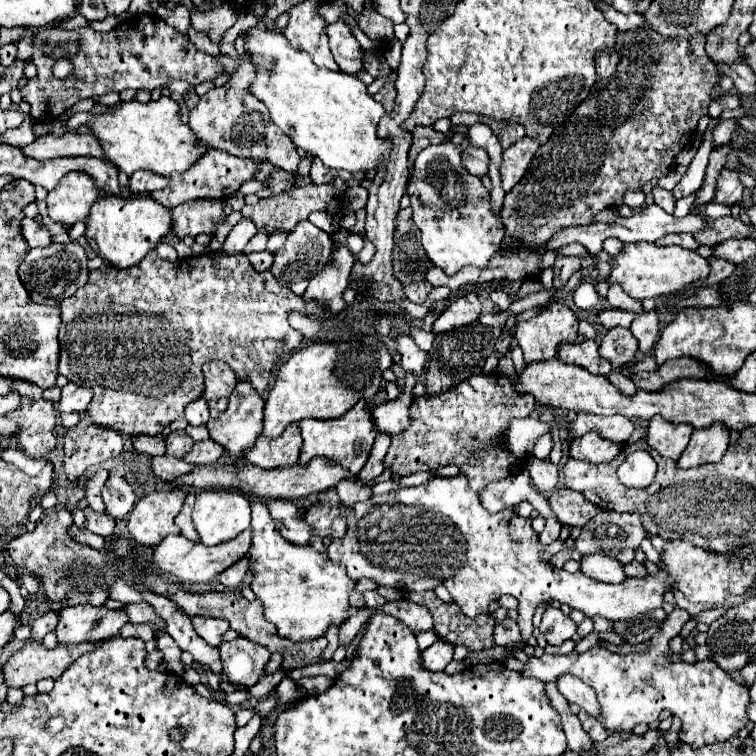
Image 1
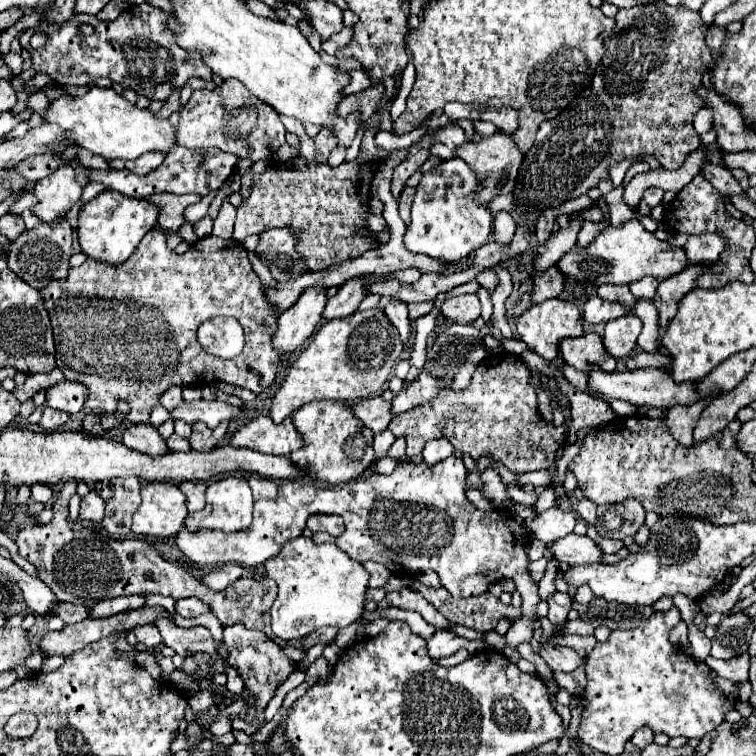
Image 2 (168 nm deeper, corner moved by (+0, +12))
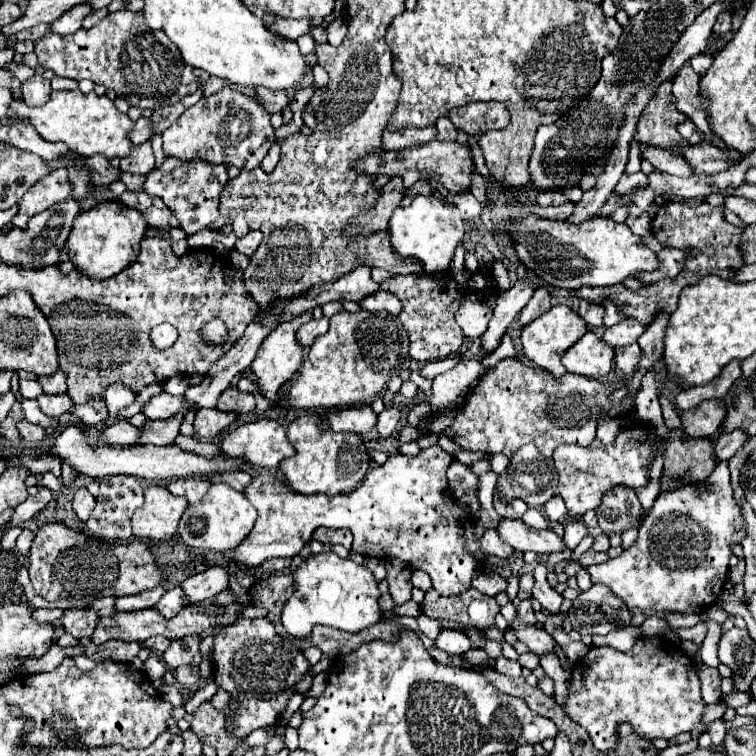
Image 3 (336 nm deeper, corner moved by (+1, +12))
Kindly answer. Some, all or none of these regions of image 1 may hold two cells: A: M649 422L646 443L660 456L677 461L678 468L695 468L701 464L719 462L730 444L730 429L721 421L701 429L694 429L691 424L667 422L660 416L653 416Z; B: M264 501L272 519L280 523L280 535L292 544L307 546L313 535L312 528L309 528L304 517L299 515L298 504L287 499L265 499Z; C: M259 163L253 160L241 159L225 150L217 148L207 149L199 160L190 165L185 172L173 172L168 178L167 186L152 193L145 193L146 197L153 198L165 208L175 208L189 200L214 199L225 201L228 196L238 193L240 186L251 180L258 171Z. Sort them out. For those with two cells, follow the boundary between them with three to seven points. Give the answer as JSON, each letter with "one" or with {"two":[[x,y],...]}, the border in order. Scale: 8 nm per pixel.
{"A":{"two":[[694,429],[687,446],[676,460]]},"B":"one","C":"one"}

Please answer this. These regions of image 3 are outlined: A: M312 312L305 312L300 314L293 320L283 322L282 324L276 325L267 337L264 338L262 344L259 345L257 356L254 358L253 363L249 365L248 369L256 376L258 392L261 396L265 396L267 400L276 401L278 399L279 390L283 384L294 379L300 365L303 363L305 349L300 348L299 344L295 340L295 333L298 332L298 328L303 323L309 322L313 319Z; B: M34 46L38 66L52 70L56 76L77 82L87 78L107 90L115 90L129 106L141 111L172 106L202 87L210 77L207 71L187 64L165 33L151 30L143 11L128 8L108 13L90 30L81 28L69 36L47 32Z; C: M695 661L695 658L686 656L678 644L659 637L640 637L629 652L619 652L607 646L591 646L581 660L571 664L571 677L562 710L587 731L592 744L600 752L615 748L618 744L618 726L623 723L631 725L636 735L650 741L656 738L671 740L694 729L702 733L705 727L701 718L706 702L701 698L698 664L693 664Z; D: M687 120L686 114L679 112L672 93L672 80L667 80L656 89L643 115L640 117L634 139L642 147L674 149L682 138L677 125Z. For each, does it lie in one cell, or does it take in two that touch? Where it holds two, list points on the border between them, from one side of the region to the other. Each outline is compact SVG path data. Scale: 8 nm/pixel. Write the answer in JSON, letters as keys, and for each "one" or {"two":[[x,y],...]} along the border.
{"A":"one","B":"one","C":"one","D":"one"}

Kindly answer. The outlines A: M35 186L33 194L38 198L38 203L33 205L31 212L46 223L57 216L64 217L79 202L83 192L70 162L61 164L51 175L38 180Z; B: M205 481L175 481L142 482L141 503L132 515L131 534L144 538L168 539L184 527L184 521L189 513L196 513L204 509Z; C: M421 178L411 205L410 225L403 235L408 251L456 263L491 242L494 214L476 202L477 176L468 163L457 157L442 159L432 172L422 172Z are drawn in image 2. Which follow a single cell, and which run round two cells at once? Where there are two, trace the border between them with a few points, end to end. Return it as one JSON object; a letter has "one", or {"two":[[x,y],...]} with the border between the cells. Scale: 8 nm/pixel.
{"A":"one","B":{"two":[[179,483],[179,490],[184,495],[184,504],[188,513]]},"C":"one"}

